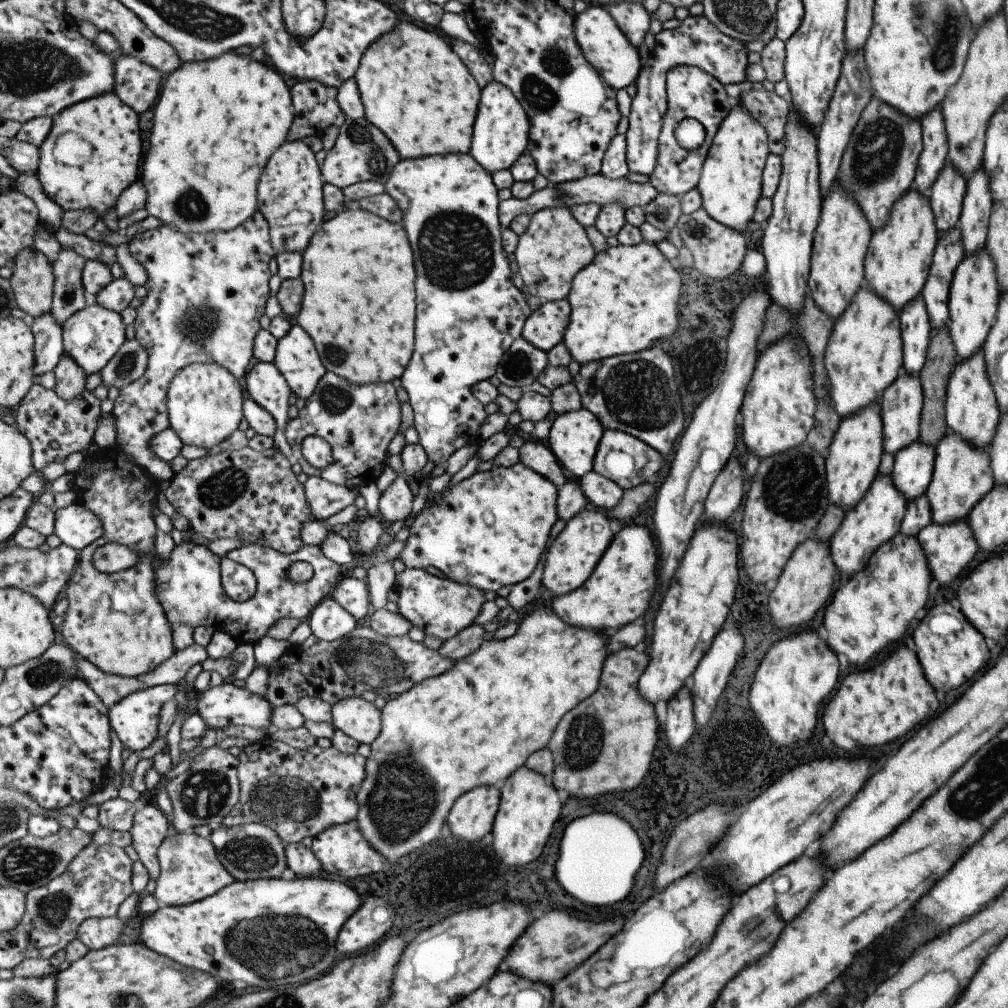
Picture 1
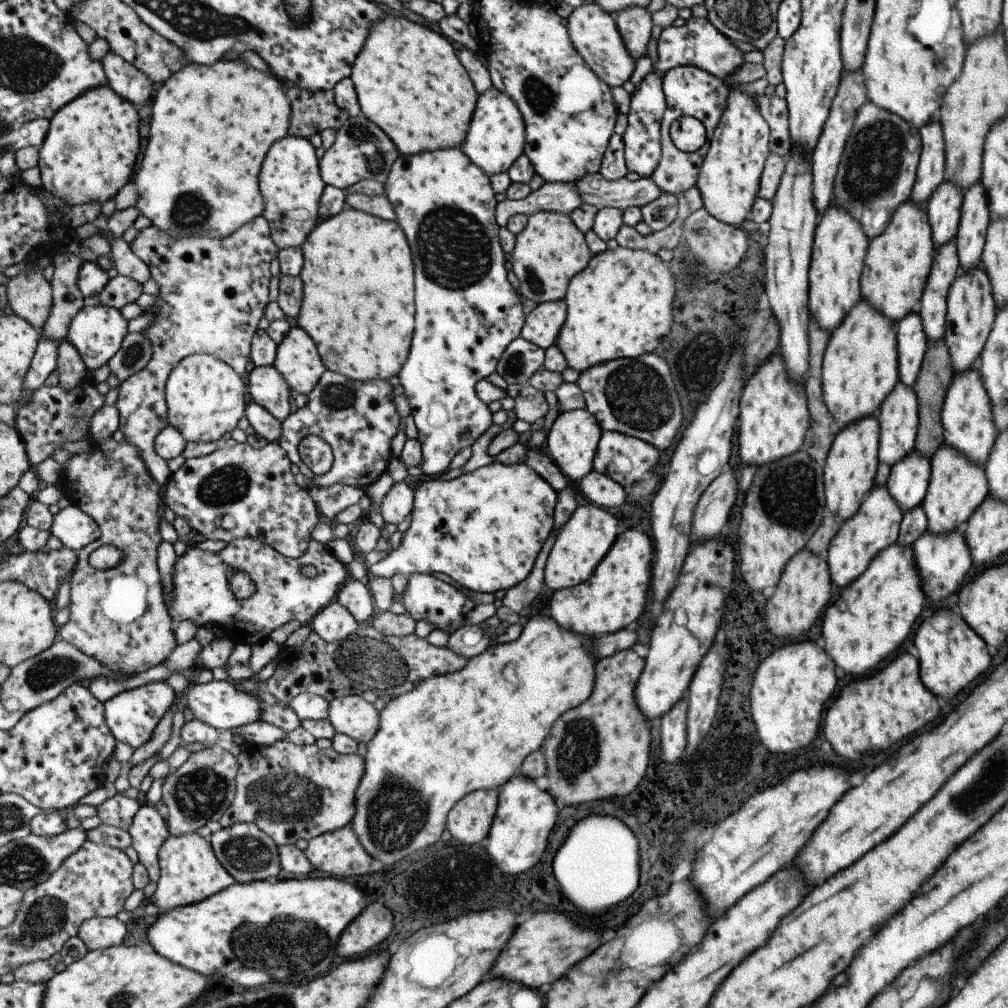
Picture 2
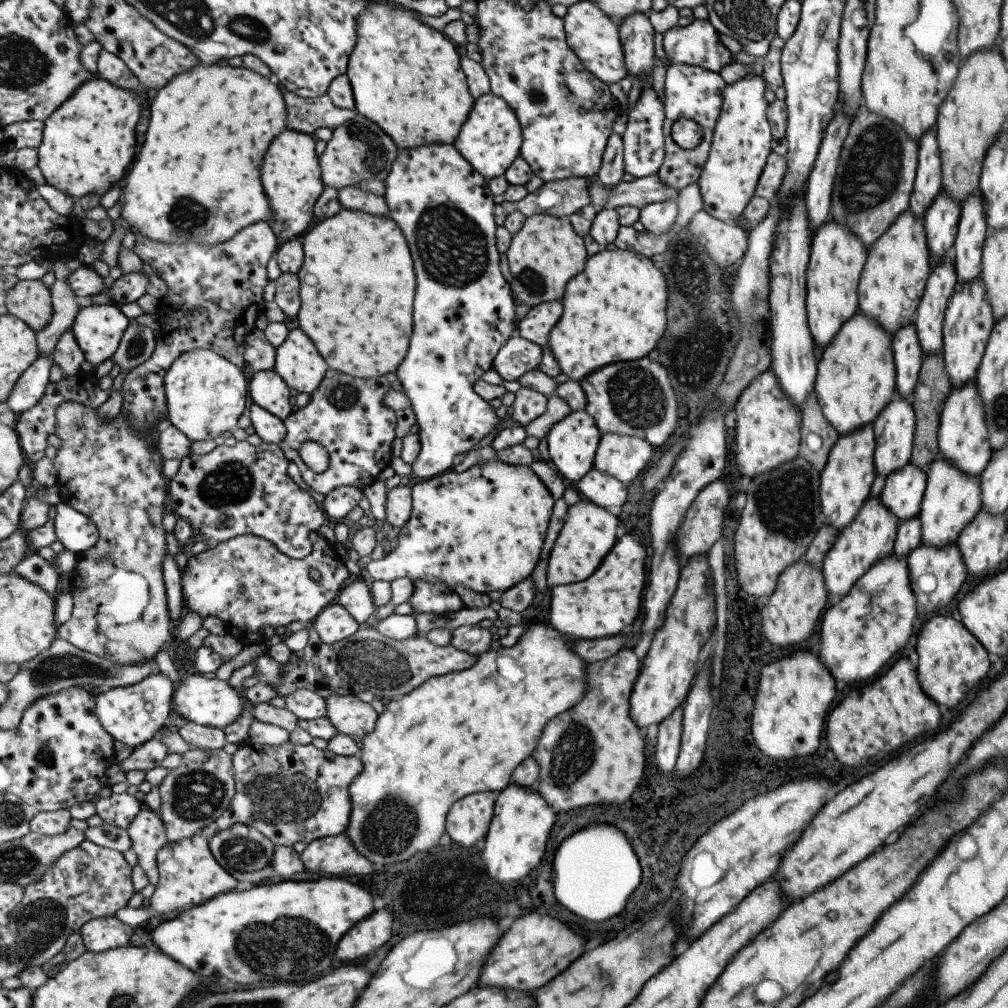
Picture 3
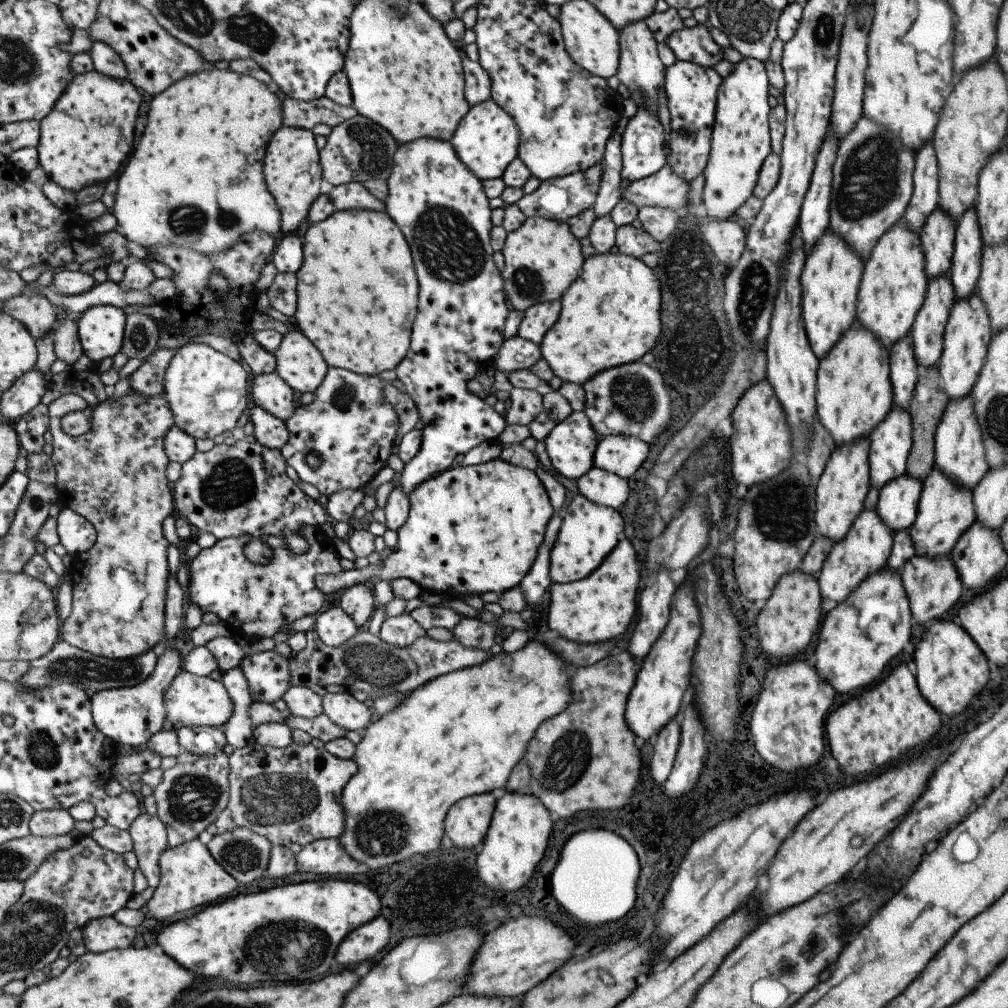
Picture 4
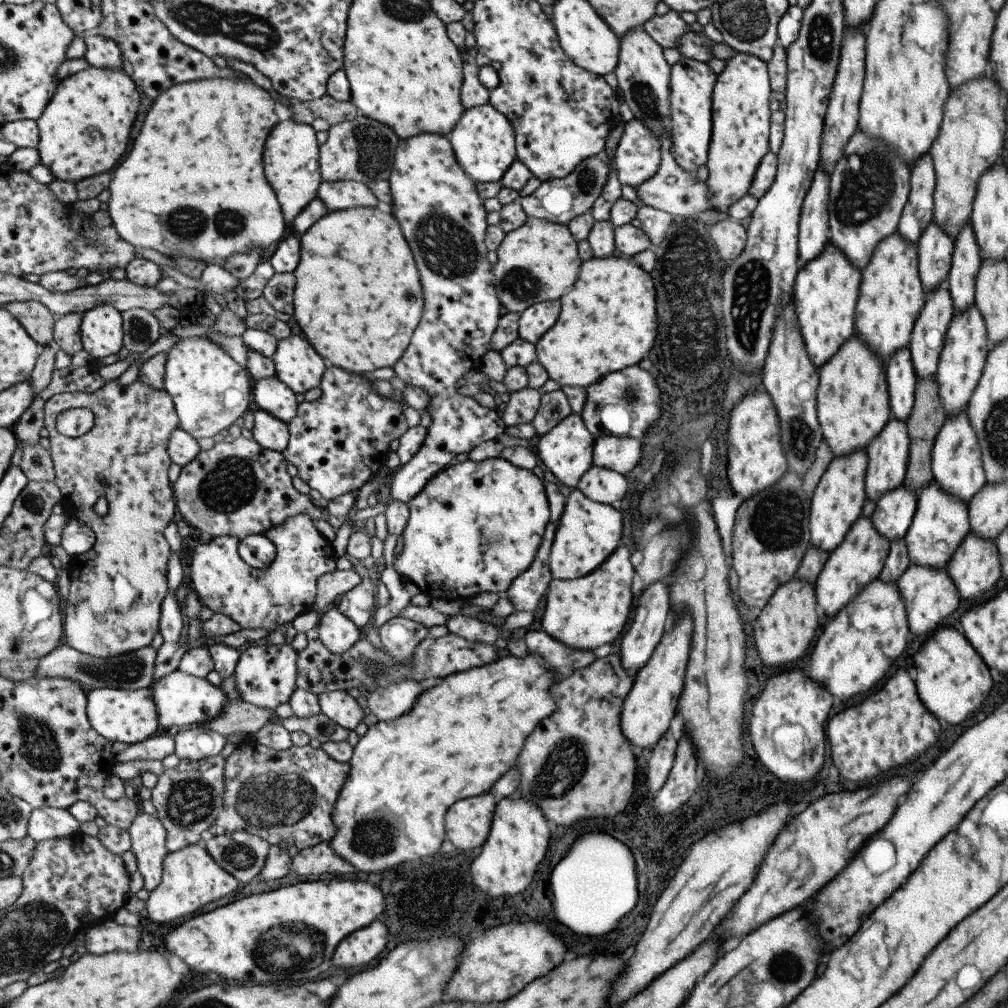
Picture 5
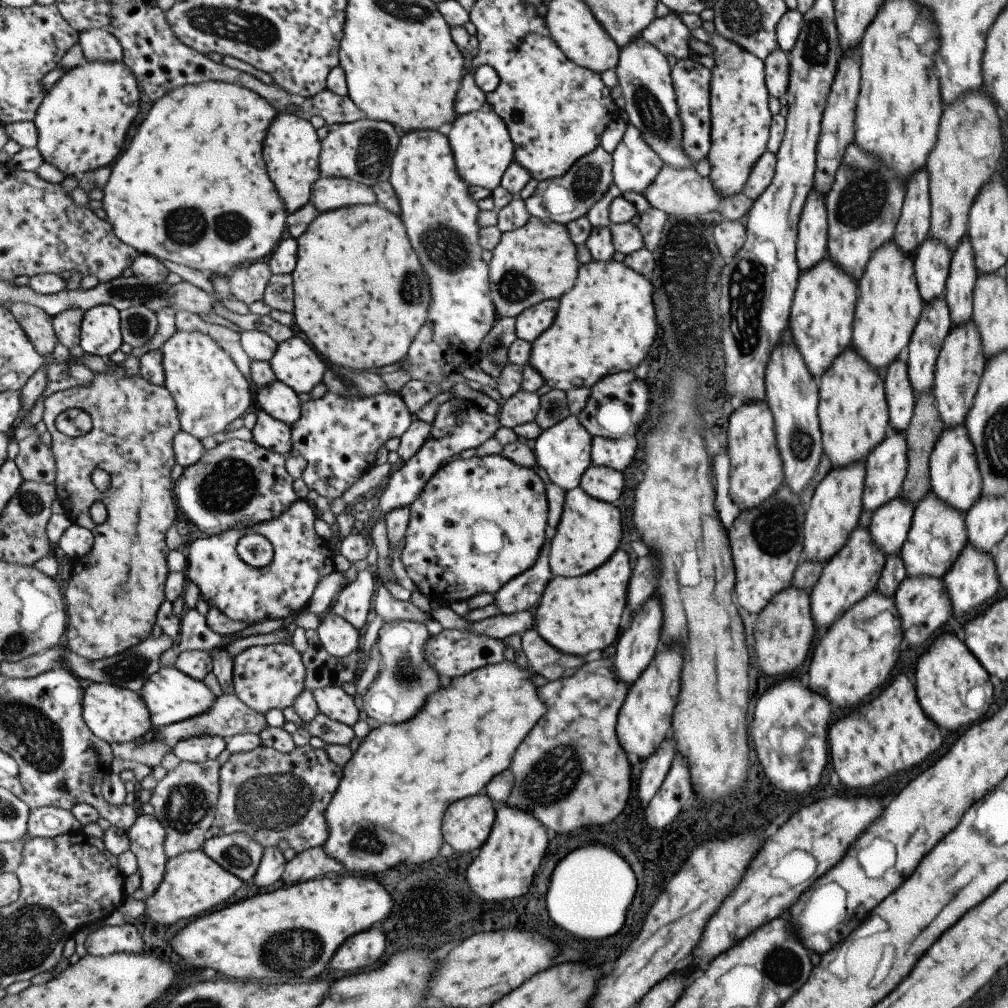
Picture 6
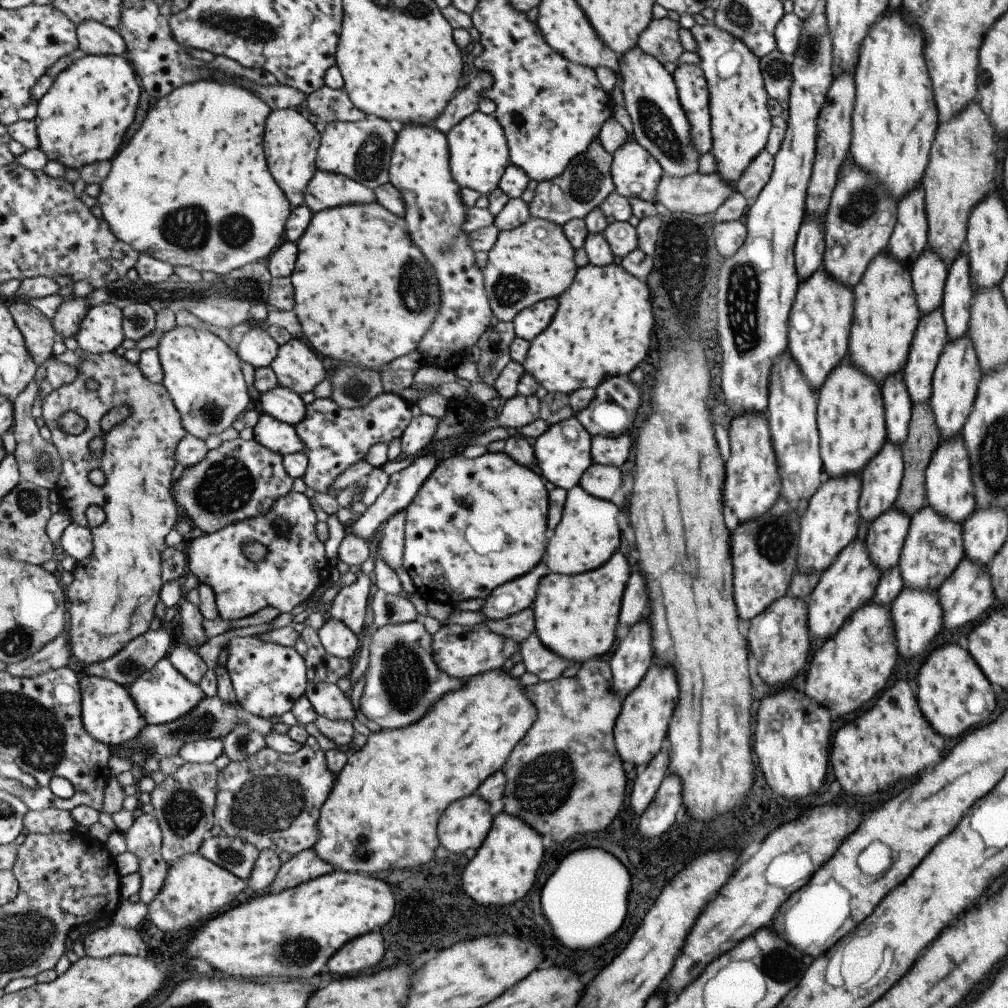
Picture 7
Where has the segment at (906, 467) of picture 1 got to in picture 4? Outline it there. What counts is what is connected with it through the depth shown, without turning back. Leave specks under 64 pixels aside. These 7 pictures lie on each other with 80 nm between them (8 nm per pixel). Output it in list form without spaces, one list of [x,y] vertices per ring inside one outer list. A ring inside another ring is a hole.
[[[907,473],[888,480],[879,489],[875,510],[891,534],[913,524],[921,489],[922,481]]]

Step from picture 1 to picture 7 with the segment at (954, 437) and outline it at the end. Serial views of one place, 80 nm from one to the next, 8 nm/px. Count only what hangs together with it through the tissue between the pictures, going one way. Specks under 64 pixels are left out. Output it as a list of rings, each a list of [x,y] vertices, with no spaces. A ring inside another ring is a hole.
[[[927,504],[910,516],[910,523],[897,564],[905,587],[936,590],[963,557],[961,524],[942,517]]]

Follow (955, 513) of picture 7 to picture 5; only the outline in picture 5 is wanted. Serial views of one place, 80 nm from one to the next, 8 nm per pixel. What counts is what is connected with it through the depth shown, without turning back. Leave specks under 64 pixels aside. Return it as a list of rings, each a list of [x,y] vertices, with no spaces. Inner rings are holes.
[[[966,409],[946,416],[944,423],[939,427],[930,454],[930,467],[933,481],[943,492],[966,503],[985,484],[978,440],[970,425]]]

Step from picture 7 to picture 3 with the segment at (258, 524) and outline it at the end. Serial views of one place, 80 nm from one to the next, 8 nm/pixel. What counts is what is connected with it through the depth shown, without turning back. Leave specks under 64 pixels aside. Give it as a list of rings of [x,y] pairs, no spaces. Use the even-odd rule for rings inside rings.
[[[318,532],[312,533],[311,538],[314,550],[304,559],[294,559],[283,554],[271,541],[257,535],[239,535],[218,543],[201,554],[191,555],[182,573],[187,612],[191,610],[203,618],[218,617],[230,631],[238,635],[243,644],[250,641],[267,643],[269,638],[277,634],[279,628],[289,628],[297,621],[312,625],[312,622],[340,595],[347,578],[353,575],[347,570],[345,559],[334,543],[325,540]],[[312,568],[319,569],[322,574],[319,582],[310,575]]]

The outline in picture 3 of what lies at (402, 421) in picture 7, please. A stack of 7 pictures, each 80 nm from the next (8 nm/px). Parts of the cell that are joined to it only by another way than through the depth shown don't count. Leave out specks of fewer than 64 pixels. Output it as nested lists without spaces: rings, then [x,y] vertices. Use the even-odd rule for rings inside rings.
[[[333,369],[327,371],[321,386],[309,396],[309,402],[285,420],[287,434],[281,444],[277,444],[287,455],[287,460],[293,462],[298,468],[301,480],[316,493],[324,497],[337,487],[347,485],[364,489],[377,482],[379,474],[391,466],[393,462],[393,440],[397,432],[397,413],[386,403],[386,394],[393,388],[392,383],[385,376],[378,379],[362,379]],[[307,441],[317,441],[323,444],[330,452],[330,467],[321,474],[313,472],[300,455],[300,448]]]

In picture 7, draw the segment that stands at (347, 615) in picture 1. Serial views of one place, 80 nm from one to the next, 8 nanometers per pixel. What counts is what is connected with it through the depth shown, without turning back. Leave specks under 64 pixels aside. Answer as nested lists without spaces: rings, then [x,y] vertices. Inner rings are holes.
[[[331,616],[318,631],[329,654],[340,659],[354,660],[360,652],[362,646],[359,646],[359,638],[345,621]]]

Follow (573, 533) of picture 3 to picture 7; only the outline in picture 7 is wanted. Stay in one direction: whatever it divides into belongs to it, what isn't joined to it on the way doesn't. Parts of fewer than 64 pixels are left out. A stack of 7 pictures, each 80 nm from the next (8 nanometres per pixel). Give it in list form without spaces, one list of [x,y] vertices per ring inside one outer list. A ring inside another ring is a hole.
[[[580,484],[568,491],[564,513],[550,538],[544,561],[553,573],[578,575],[594,571],[607,564],[609,556],[619,546],[619,526],[617,526],[617,508],[596,496],[591,496]]]

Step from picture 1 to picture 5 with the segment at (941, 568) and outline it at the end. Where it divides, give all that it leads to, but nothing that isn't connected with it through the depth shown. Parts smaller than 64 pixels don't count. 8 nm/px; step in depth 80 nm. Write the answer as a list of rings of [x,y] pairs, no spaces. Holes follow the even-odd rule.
[[[909,564],[895,582],[901,595],[907,615],[910,636],[927,634],[939,626],[943,618],[947,618],[961,600],[953,581],[945,568],[936,569],[927,565]]]

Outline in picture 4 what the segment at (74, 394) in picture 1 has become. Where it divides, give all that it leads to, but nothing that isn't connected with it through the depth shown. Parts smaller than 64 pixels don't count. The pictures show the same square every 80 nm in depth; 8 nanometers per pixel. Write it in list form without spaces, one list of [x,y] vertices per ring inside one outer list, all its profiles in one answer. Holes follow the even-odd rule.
[[[77,317],[59,320],[59,324],[55,326],[54,339],[58,358],[66,362],[69,367],[73,367],[85,355],[79,336]]]

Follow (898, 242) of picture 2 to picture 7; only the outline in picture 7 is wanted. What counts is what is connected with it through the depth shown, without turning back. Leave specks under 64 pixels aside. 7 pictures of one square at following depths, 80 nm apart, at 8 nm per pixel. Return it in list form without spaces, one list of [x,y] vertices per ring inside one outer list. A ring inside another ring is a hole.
[[[883,251],[870,260],[863,271],[861,280],[855,286],[852,286],[851,290],[854,303],[852,304],[853,316],[851,332],[849,333],[849,360],[857,368],[861,368],[865,374],[875,378],[878,384],[882,384],[882,380],[886,379],[886,376],[897,371],[901,372],[914,330],[921,315],[911,286],[910,271],[897,259]]]

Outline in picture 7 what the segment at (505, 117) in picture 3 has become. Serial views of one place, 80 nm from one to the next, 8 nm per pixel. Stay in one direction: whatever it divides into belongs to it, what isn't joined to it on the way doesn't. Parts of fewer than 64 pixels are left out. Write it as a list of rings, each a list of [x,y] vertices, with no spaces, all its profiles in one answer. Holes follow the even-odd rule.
[[[477,110],[454,126],[446,135],[450,140],[450,163],[454,179],[463,189],[469,187],[483,195],[490,195],[500,186],[505,171],[512,164],[510,144],[500,120],[494,113],[485,114]]]

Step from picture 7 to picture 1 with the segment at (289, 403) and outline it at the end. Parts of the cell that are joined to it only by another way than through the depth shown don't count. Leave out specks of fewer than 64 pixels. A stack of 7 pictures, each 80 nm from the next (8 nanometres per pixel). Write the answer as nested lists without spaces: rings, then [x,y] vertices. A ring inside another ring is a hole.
[[[259,361],[246,376],[246,387],[250,398],[263,405],[277,419],[277,430],[273,434],[273,448],[291,458],[291,449],[286,440],[289,422],[291,391],[286,376],[273,363]]]

